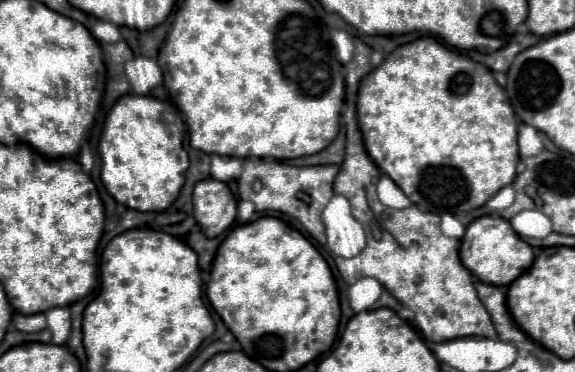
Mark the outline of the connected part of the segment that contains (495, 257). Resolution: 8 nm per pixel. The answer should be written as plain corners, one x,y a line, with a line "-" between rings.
484,215
474,219
466,227
466,235
462,237
460,247
460,259
482,283
506,287
532,267
534,251
518,233
514,233
512,225
506,219

